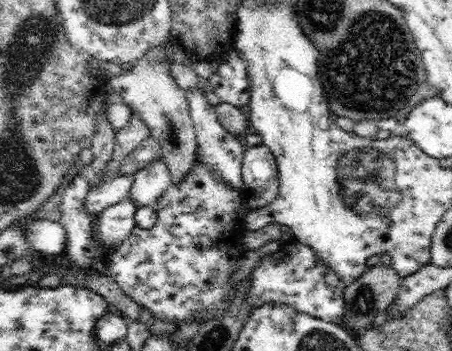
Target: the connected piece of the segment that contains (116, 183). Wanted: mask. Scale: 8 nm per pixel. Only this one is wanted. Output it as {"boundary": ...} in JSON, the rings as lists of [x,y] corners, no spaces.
{"boundary":[[[118,173],[116,176],[110,177],[95,186],[88,187],[83,201],[85,213],[95,217],[112,204],[129,197],[133,179],[133,175]]]}

